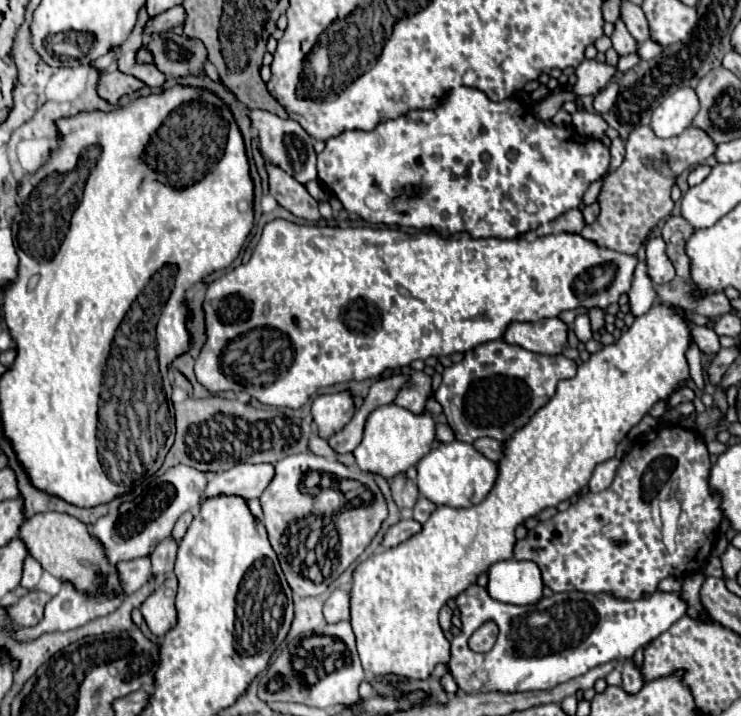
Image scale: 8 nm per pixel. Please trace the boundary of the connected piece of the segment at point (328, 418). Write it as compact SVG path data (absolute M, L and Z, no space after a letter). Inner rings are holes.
M349 391L319 395L313 401L311 413L319 427L319 435L329 439L335 431L339 431L341 427L345 427L351 421L351 417L355 413L353 397Z

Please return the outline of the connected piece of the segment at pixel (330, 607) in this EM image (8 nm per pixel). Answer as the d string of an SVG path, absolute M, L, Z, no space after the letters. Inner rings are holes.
M335 589L323 607L323 615L329 623L349 619L349 591Z

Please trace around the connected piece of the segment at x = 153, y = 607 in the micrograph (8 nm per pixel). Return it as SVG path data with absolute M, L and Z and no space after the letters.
M171 575L165 579L165 583L141 605L141 613L149 625L149 629L157 637L165 637L173 625L177 625L177 607L175 607L175 595L177 595L177 577Z

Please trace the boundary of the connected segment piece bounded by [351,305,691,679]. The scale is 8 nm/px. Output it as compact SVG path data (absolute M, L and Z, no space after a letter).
M665 305L651 307L647 315L635 319L617 343L605 345L601 351L593 353L589 361L577 367L577 375L573 379L561 381L555 397L551 397L549 403L543 405L509 443L505 443L507 455L499 463L499 477L485 501L471 509L437 507L421 533L397 547L391 547L387 553L375 553L357 565L351 587L351 625L357 637L357 651L367 673L393 673L411 679L427 679L437 663L449 661L449 641L439 631L437 621L439 609L475 583L477 575L485 573L493 563L513 557L515 527L519 523L547 507L555 507L557 503L571 499L587 485L595 463L615 457L617 443L641 421L651 405L669 397L679 383L689 377L685 359L689 339L687 319L679 309Z

